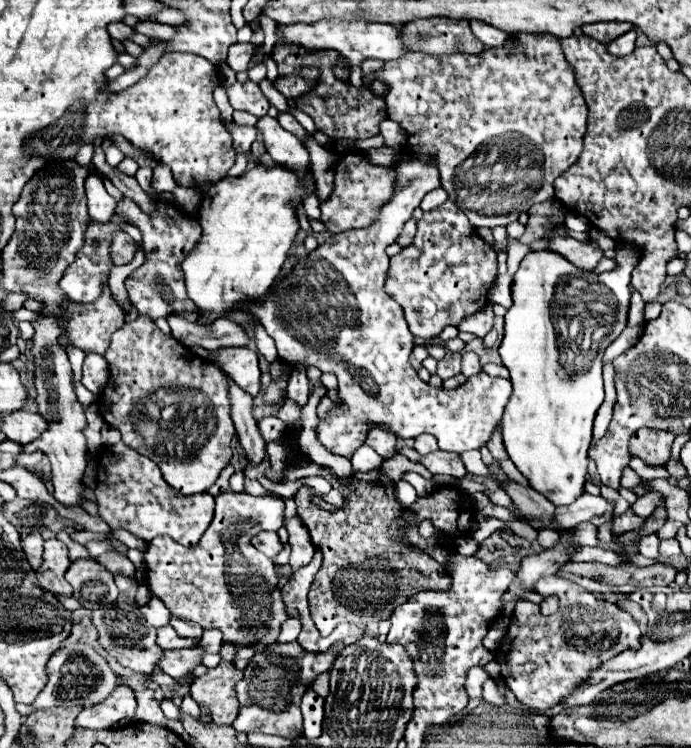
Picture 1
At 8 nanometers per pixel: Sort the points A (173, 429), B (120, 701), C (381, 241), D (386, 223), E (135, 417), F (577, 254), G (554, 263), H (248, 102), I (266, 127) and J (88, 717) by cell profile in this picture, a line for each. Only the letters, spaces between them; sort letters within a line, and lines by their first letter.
A E
B J
C D
F
G
H
I

